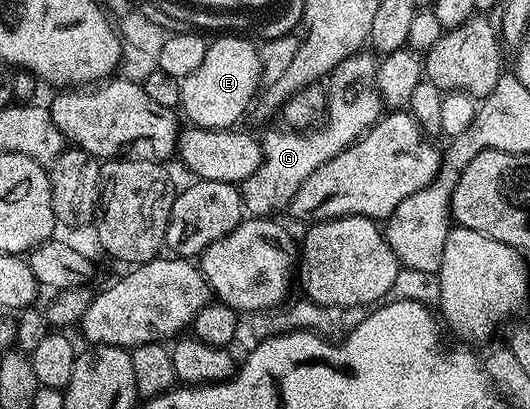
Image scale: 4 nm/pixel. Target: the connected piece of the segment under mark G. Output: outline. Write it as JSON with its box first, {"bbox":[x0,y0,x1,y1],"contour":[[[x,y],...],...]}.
{"bbox":[239,51,383,218],"contour":[[[369,51],[355,53],[352,57],[343,59],[343,63],[336,65],[327,78],[327,99],[323,123],[304,131],[294,131],[292,128],[280,127],[281,129],[273,129],[266,137],[262,136],[260,138],[261,166],[248,179],[240,182],[239,185],[241,204],[244,212],[250,218],[272,218],[274,215],[277,215],[280,209],[281,211],[288,210],[290,203],[292,203],[292,197],[296,195],[299,187],[303,186],[304,180],[313,171],[320,167],[321,164],[327,163],[337,153],[348,149],[353,142],[365,136],[372,126],[381,120],[383,116],[383,102],[381,91],[377,84],[378,64],[378,58]]]}

